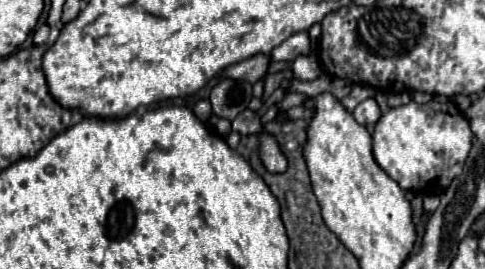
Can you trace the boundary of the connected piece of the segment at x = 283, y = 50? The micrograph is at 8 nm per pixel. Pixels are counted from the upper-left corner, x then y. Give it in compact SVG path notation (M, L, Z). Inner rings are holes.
M296 32L286 42L276 46L270 56L274 60L290 60L292 62L298 56L310 56L310 54L312 54L312 46L310 46L308 32Z

